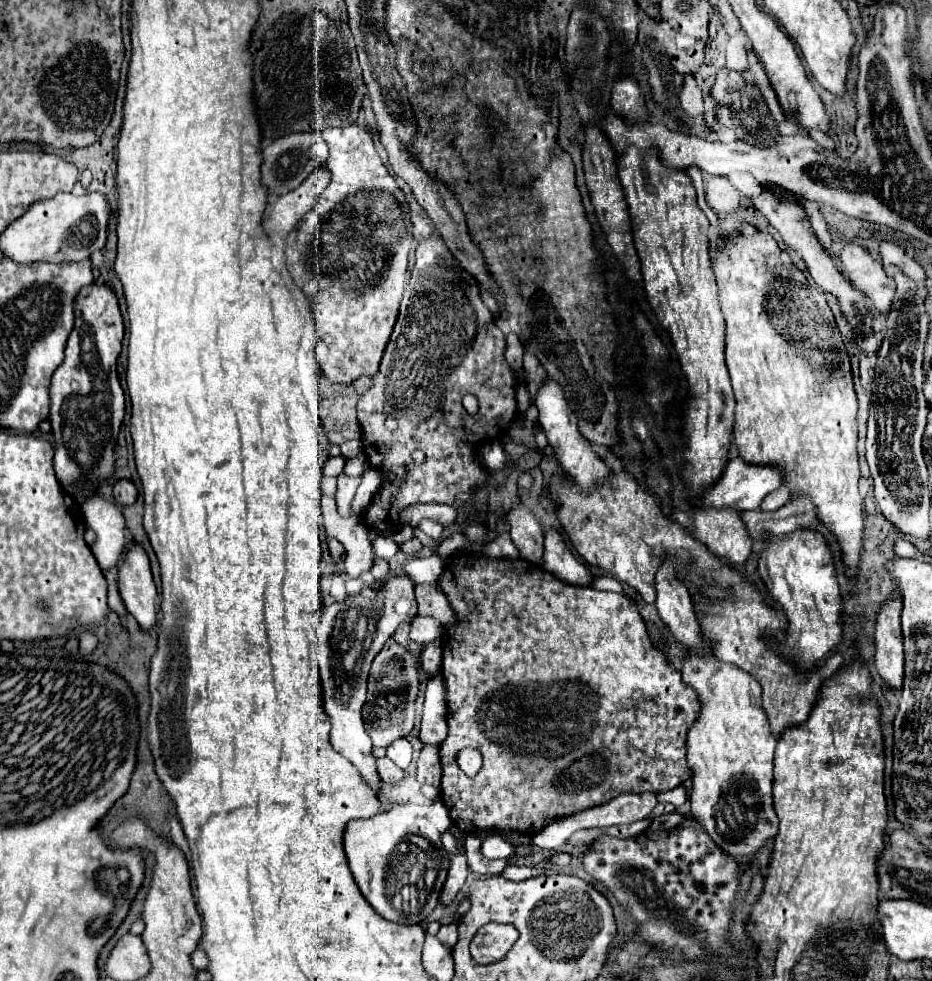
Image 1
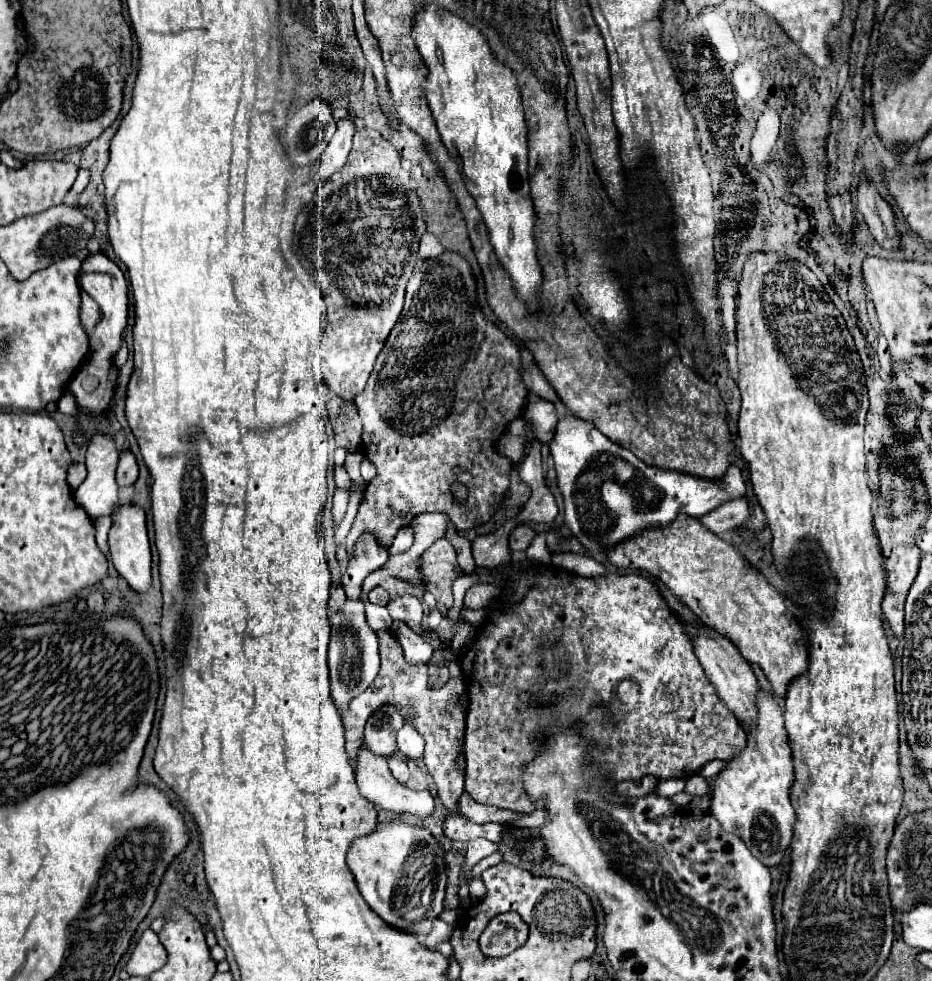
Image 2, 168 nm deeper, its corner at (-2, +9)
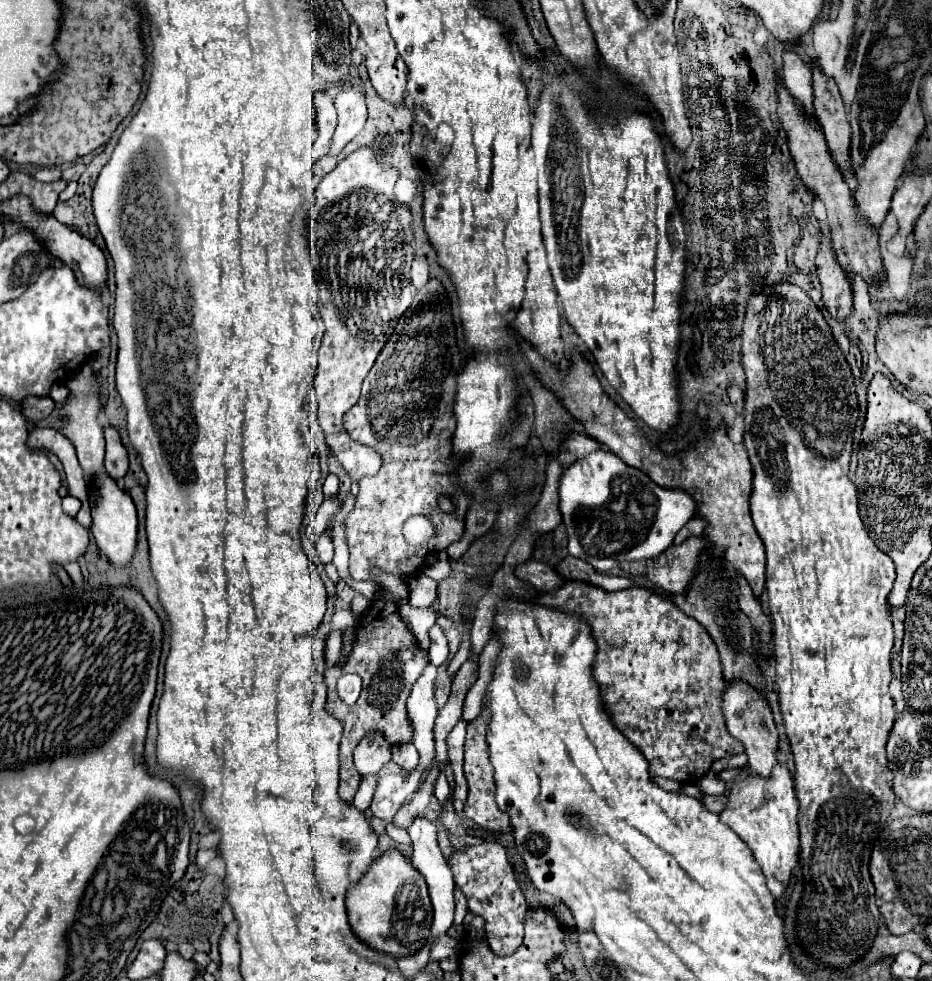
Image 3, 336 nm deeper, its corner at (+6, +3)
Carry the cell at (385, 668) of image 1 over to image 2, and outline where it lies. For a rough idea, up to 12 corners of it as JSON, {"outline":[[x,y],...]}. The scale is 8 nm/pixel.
{"outline":[[392,706],[366,722],[364,746],[380,756],[396,752],[404,720]]}

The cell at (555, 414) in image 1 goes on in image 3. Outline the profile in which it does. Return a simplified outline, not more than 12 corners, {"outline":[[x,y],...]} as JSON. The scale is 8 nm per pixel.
{"outline":[[608,450],[574,460],[558,506],[598,572],[654,558],[694,518]]}

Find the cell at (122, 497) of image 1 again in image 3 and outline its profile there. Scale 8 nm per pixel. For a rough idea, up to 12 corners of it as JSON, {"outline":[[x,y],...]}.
{"outline":[[104,428],[106,472],[114,480],[128,472],[128,454],[114,428]]}

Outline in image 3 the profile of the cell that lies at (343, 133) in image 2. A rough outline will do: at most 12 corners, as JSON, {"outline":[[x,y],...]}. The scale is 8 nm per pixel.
{"outline":[[360,90],[334,100],[338,112],[330,156],[364,128],[366,102]]}

